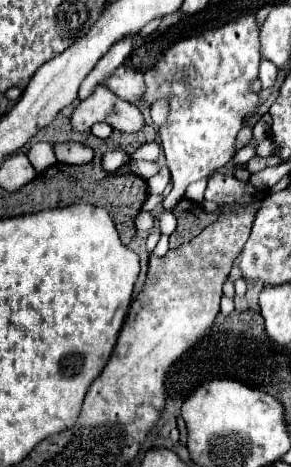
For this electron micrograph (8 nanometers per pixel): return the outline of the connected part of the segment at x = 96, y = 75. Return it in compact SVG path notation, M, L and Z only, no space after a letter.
M129 35L129 39L123 39L121 43L115 43L107 53L105 53L105 57L95 65L95 69L85 77L85 81L81 83L81 87L79 87L79 99L87 99L91 93L93 93L93 89L103 81L103 79L107 79L123 61L125 61L125 57L131 53L131 49L133 49L133 43L135 43L135 39L137 39L139 35Z

